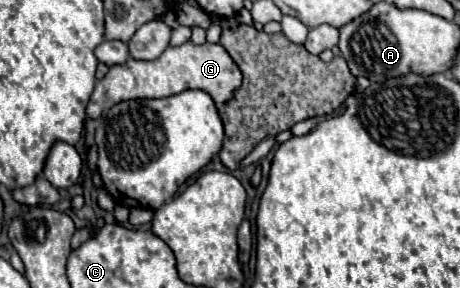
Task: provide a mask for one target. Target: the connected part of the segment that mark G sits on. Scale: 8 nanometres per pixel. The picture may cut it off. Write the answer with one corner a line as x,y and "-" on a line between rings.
186,42
182,46
168,46
160,58
152,60
152,62
144,62
144,60
134,60
130,58
126,64
120,66
112,66
108,70
108,74
98,80
96,90
90,96
90,104
88,104
88,116
90,118
98,118
104,108
112,108
114,104
122,102
122,100
136,100
136,98
166,98
166,96
174,96
180,94
184,90
190,88
198,88
208,92
214,102
220,106
224,102
228,102
230,98
234,98
234,90
242,84
242,72
236,66
236,62
230,58
230,54
226,54
226,48
220,44
202,44
196,46
192,42

